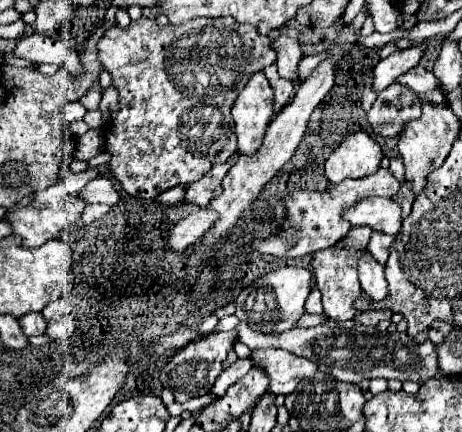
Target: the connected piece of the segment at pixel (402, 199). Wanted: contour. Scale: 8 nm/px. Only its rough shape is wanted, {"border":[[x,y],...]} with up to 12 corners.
{"border":[[402,186],[393,198],[401,207],[402,220],[411,213],[416,196]]}

